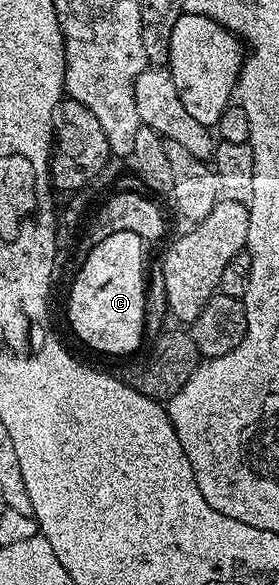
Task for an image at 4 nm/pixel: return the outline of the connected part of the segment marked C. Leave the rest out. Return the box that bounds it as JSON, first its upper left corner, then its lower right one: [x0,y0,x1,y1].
[69,233,146,355]

